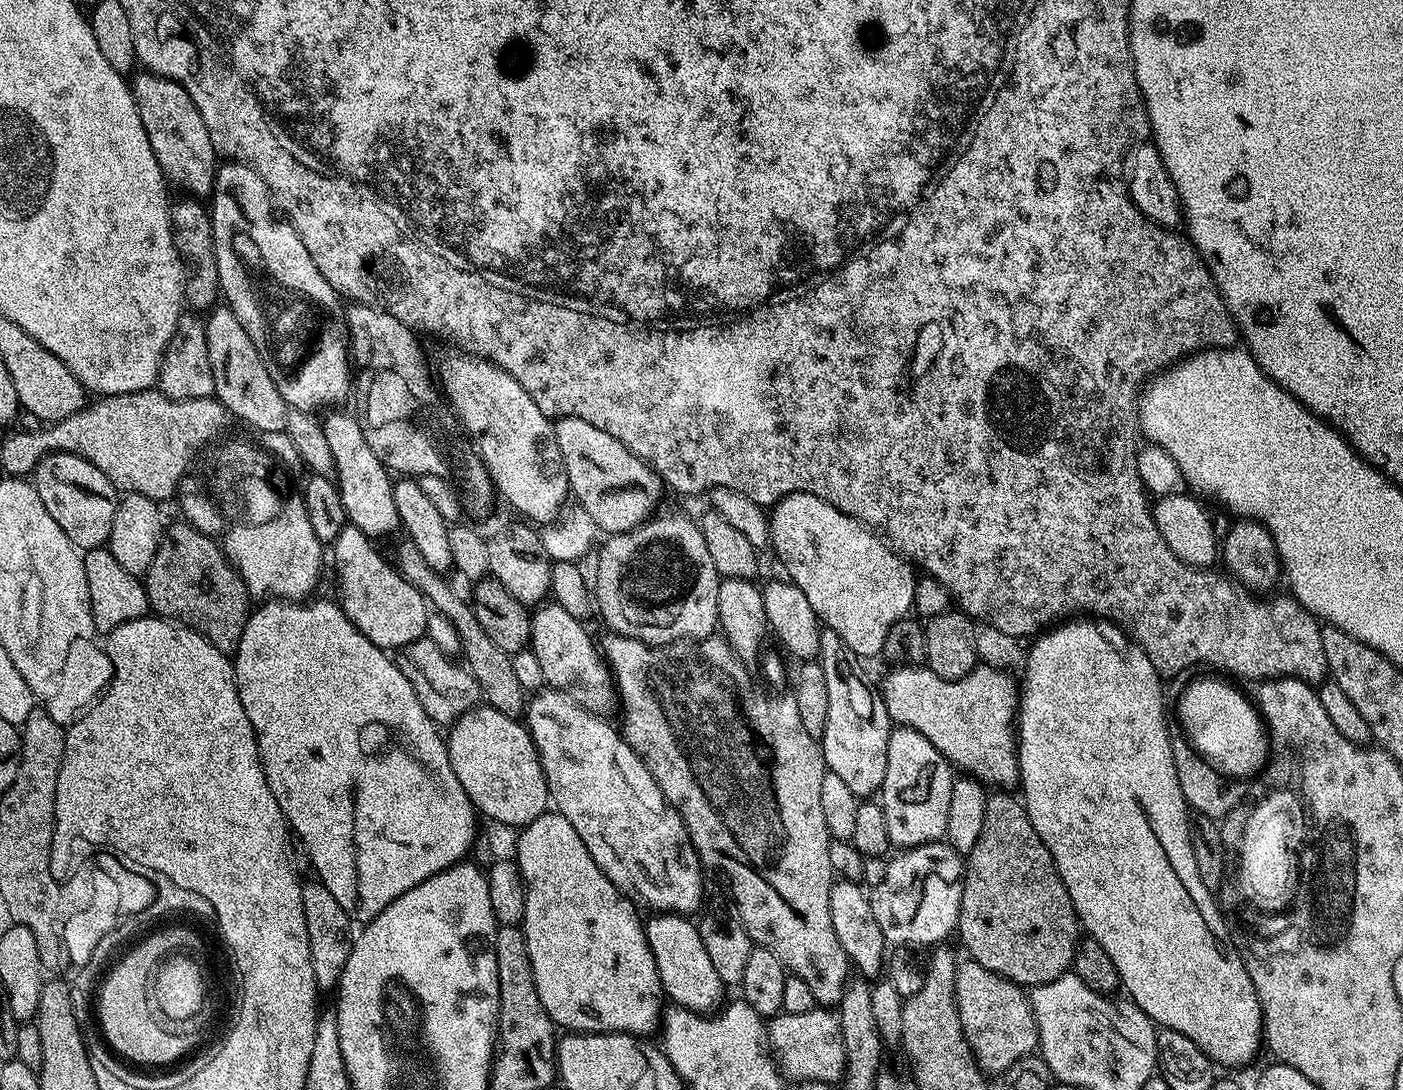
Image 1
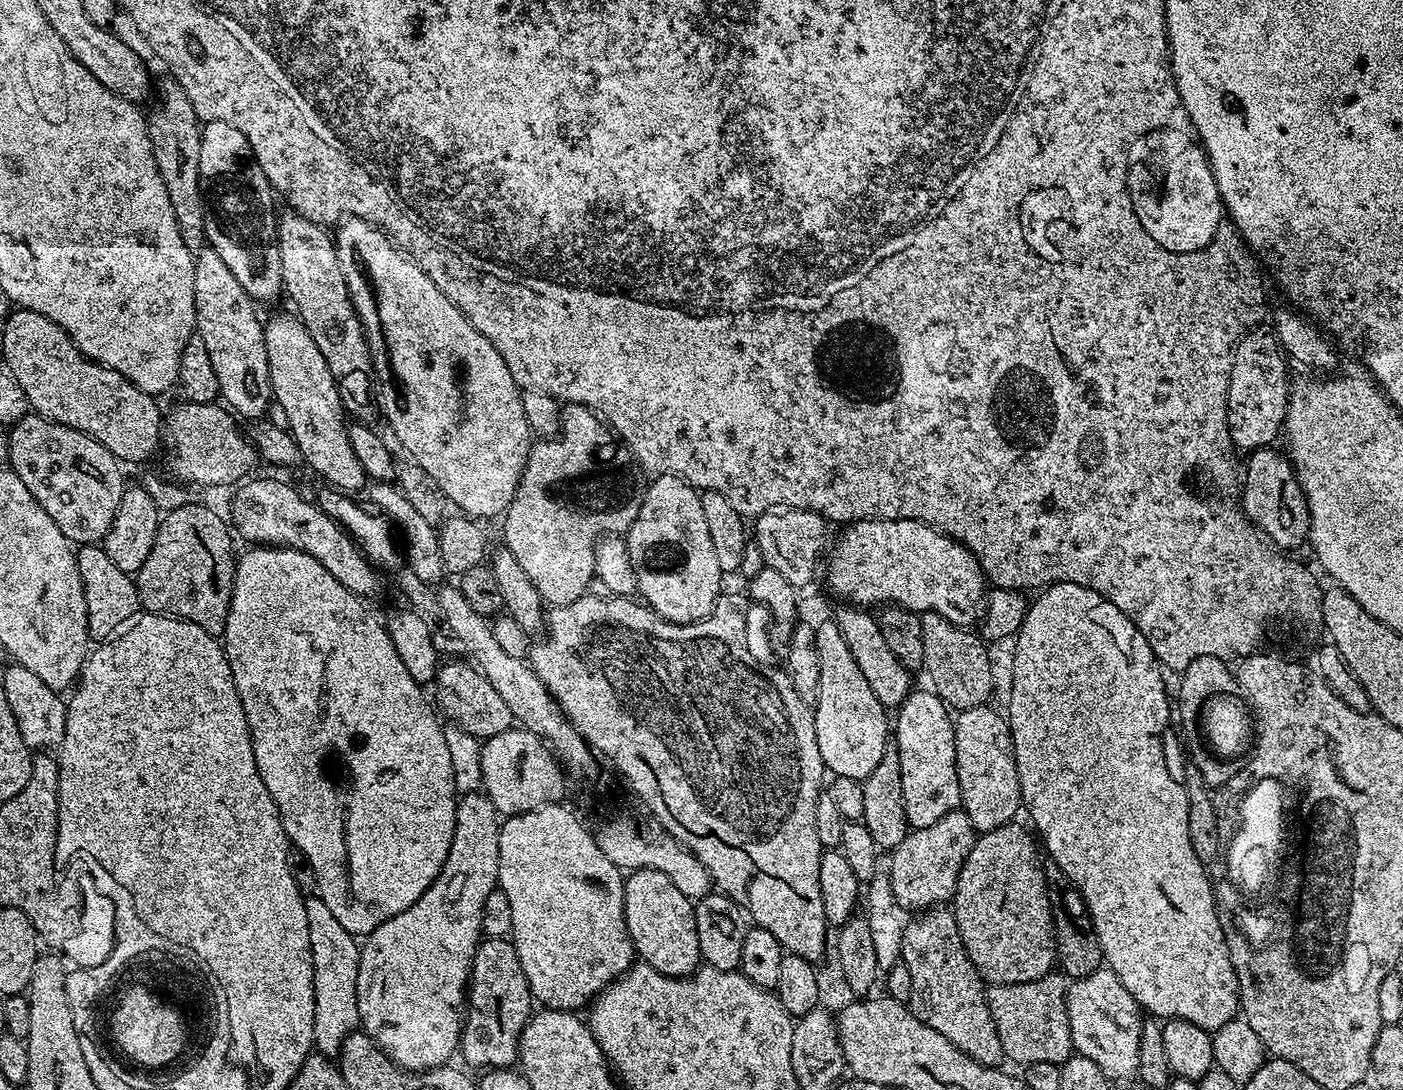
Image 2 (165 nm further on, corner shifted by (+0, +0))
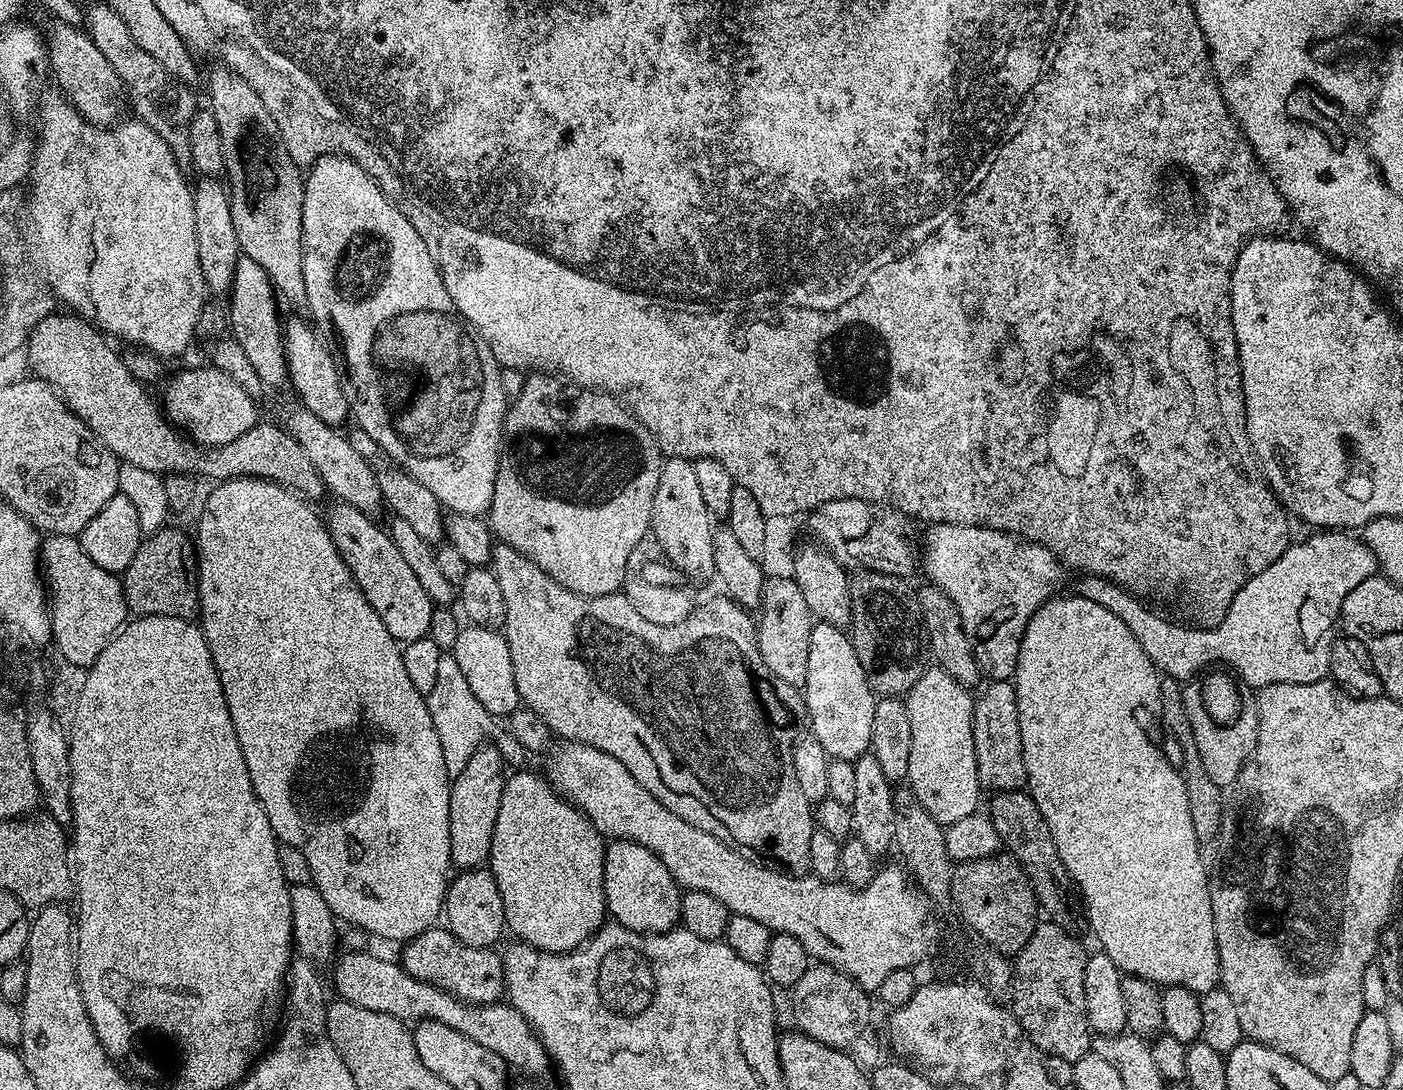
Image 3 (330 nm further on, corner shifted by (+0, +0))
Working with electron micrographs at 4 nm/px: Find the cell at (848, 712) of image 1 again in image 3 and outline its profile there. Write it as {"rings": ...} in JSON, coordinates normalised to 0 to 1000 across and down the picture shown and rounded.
{"rings":[[[579,572],[577,608],[574,610],[574,615],[576,617],[572,638],[575,660],[579,660],[578,674],[586,681],[586,688],[589,688],[591,695],[609,699],[620,687],[621,667],[626,639],[619,628],[605,581],[591,572]]]}

